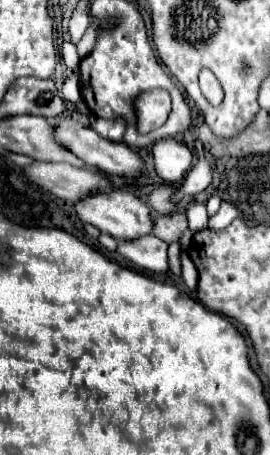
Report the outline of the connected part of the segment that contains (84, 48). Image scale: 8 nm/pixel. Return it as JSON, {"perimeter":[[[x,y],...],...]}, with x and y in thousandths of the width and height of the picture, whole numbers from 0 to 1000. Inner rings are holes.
{"perimeter":[[[337,40],[337,53],[330,53],[330,62],[322,62],[315,79],[307,79],[307,84],[300,84],[300,92],[285,97],[285,114],[293,114],[293,123],[300,123],[300,127],[315,127],[315,123],[344,110],[352,79],[359,79],[352,62],[359,62],[359,44],[352,44],[352,40]]]}

